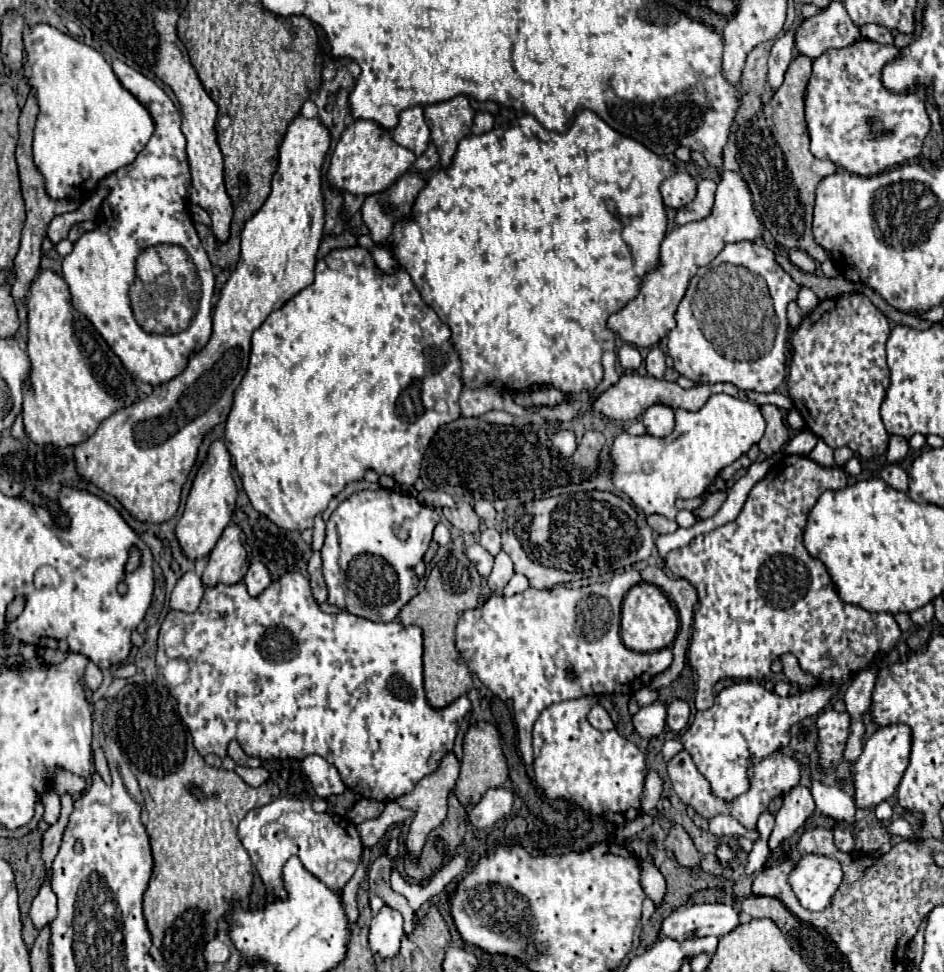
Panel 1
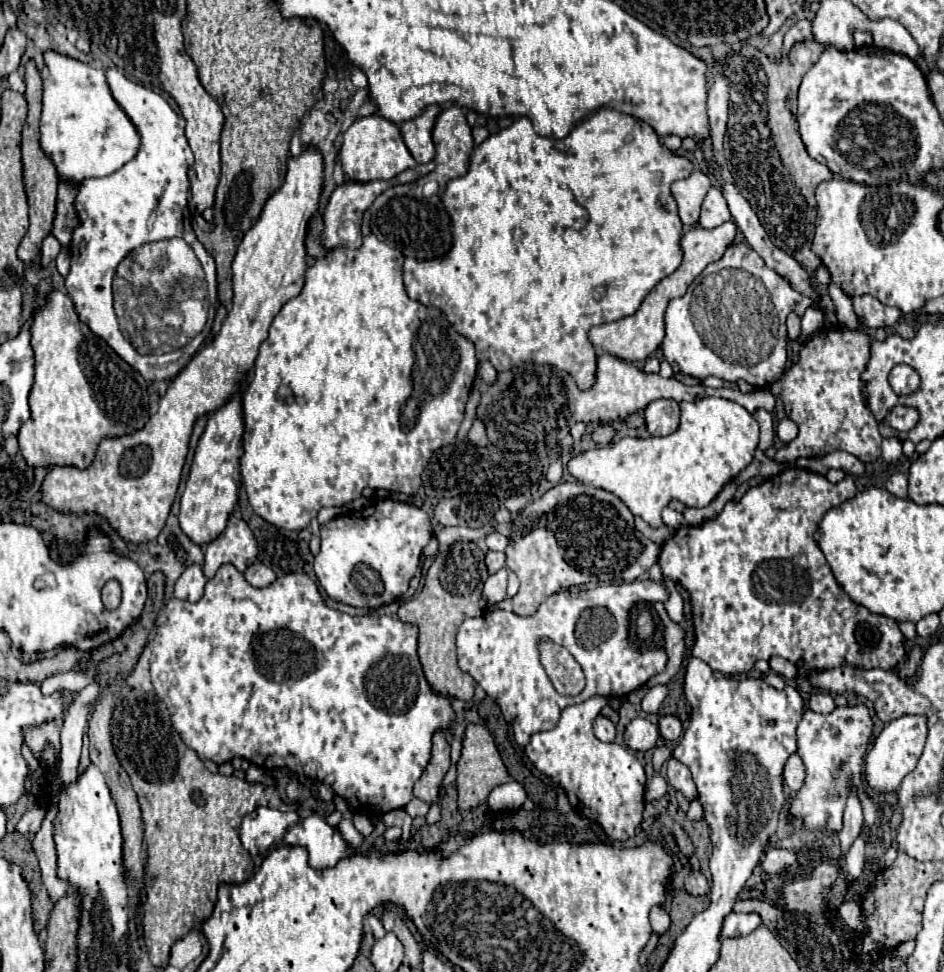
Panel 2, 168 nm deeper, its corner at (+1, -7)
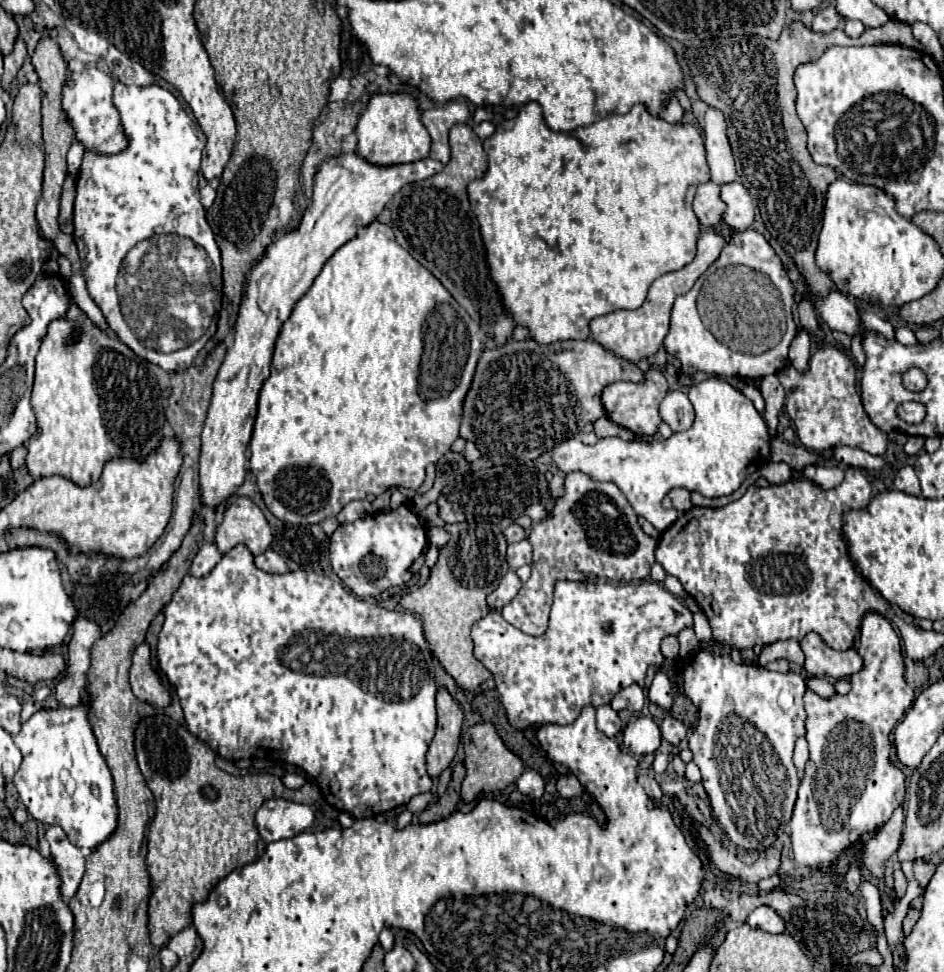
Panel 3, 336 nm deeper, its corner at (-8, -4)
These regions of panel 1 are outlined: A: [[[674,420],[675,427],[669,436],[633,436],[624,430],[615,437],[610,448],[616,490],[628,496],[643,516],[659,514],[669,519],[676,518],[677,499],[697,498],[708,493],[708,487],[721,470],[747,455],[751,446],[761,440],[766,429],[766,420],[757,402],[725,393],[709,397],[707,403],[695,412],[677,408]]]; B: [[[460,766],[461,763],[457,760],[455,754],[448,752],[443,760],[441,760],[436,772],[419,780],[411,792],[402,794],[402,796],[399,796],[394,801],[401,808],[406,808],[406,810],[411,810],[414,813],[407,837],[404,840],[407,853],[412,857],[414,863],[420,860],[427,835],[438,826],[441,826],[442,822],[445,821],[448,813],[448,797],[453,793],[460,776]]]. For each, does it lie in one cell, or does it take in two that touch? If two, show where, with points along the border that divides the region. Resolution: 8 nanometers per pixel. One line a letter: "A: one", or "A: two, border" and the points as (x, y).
A: one
B: one

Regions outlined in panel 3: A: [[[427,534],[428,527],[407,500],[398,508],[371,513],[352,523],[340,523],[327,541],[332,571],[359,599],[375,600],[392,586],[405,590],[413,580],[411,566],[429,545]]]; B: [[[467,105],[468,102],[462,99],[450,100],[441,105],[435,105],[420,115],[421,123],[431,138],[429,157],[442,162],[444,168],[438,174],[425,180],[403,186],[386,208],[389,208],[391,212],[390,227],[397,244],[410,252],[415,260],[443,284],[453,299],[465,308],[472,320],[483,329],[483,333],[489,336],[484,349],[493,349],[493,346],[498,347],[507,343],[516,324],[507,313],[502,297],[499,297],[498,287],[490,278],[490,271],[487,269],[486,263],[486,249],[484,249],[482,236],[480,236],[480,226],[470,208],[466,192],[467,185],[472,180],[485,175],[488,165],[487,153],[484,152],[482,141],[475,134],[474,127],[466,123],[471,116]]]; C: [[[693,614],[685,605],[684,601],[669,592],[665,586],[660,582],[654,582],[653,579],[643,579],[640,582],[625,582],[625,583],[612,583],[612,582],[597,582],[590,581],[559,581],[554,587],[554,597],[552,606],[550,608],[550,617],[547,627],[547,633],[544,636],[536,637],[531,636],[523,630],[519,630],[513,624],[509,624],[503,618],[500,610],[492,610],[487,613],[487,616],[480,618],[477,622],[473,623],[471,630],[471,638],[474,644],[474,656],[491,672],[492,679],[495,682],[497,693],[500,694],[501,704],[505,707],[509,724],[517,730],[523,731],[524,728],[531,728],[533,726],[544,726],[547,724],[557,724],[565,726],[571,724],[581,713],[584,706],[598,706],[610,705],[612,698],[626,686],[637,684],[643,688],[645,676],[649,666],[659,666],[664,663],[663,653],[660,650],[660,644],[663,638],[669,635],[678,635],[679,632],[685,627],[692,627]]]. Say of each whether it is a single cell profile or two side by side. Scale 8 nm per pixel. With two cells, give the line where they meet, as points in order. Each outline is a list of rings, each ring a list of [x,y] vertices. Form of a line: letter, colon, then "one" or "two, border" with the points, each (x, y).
A: one
B: two, border (465, 122), (456, 123), (448, 131), (449, 159), (444, 165)
C: one

